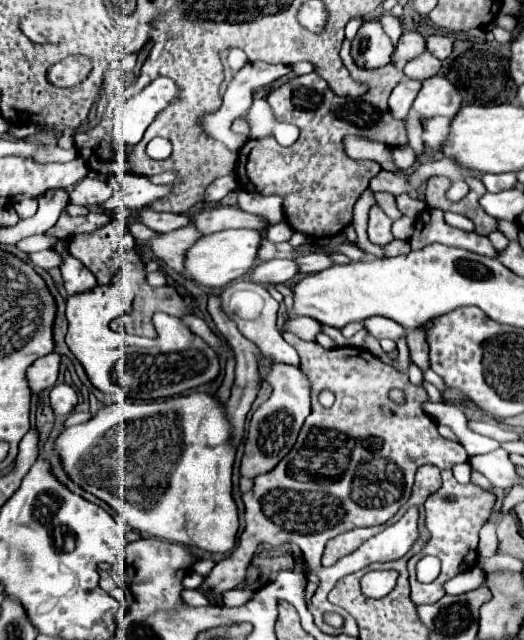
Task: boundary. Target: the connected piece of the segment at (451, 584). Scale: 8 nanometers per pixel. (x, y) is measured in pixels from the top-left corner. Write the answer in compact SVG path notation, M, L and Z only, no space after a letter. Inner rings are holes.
M473 567L471 571L457 575L455 579L449 579L445 583L445 591L451 595L461 595L461 593L469 593L473 589L477 589L483 583L483 573L479 567Z

